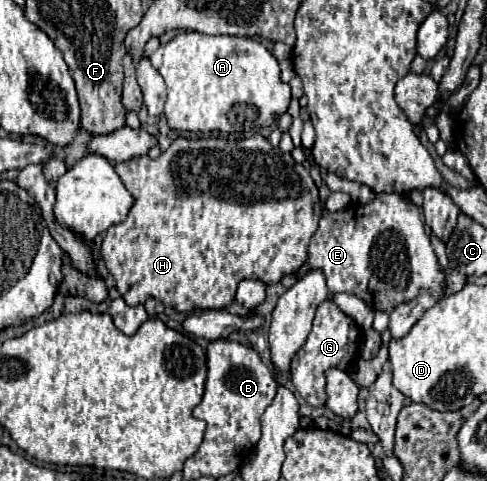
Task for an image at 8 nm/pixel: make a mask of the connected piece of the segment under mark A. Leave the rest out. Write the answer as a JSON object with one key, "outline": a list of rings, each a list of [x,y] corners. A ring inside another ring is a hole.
{"outline":[[[182,32],[178,34],[174,40],[162,44],[152,56],[150,56],[152,66],[160,72],[160,76],[166,82],[168,88],[168,100],[164,104],[164,114],[168,118],[168,126],[174,130],[190,130],[190,132],[244,132],[246,136],[252,134],[252,128],[260,128],[260,126],[272,126],[290,106],[290,86],[284,84],[280,80],[280,68],[278,68],[278,60],[272,56],[272,52],[268,52],[260,42],[252,40],[252,38],[240,38],[240,36],[206,36],[200,32]]]}

